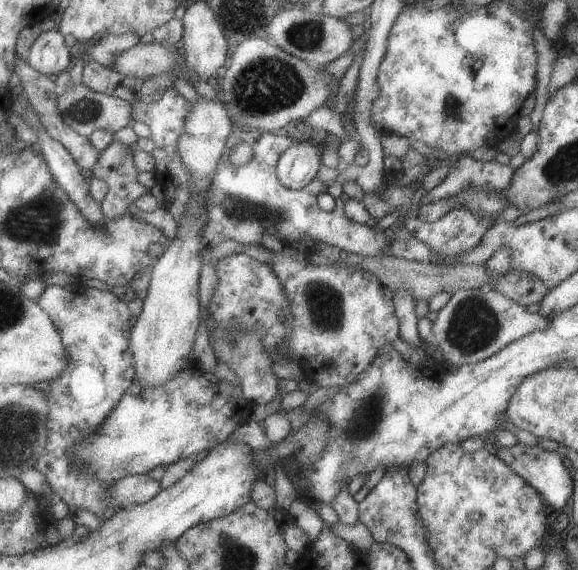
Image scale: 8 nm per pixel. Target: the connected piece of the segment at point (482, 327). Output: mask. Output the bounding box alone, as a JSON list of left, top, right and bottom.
[432,288,548,366]

